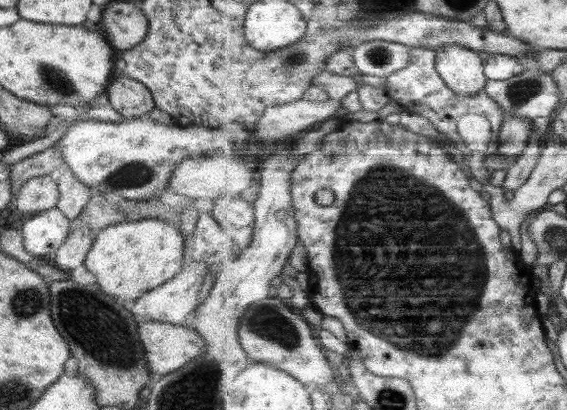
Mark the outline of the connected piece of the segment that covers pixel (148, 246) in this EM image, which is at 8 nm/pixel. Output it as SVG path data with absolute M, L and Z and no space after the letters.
M145 219L102 228L95 233L92 248L86 255L86 269L100 290L112 298L138 300L145 292L164 285L182 270L186 241L176 226L165 221Z

